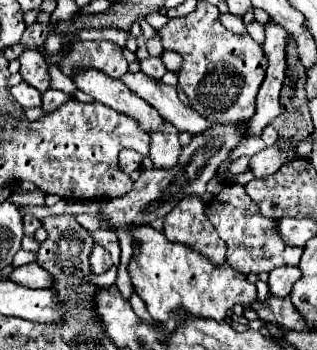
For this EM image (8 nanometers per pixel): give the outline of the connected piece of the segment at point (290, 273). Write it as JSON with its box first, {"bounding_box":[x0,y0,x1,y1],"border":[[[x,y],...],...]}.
{"bounding_box":[269,267,301,297],"border":[[[279,267],[279,269],[273,269],[269,273],[269,291],[271,295],[275,297],[287,297],[291,293],[291,287],[295,285],[295,281],[301,279],[301,271],[299,267]]]}

